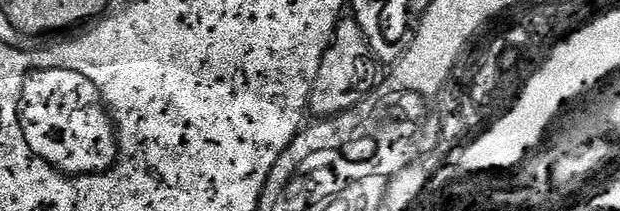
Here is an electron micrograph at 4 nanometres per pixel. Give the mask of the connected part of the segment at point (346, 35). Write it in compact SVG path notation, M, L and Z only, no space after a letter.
M353 16L343 17L334 29L334 40L324 52L324 60L320 60L320 72L310 93L309 113L314 114L315 119L334 118L359 106L368 94L375 93L379 85L378 66L379 59L375 58L360 24L356 24Z

